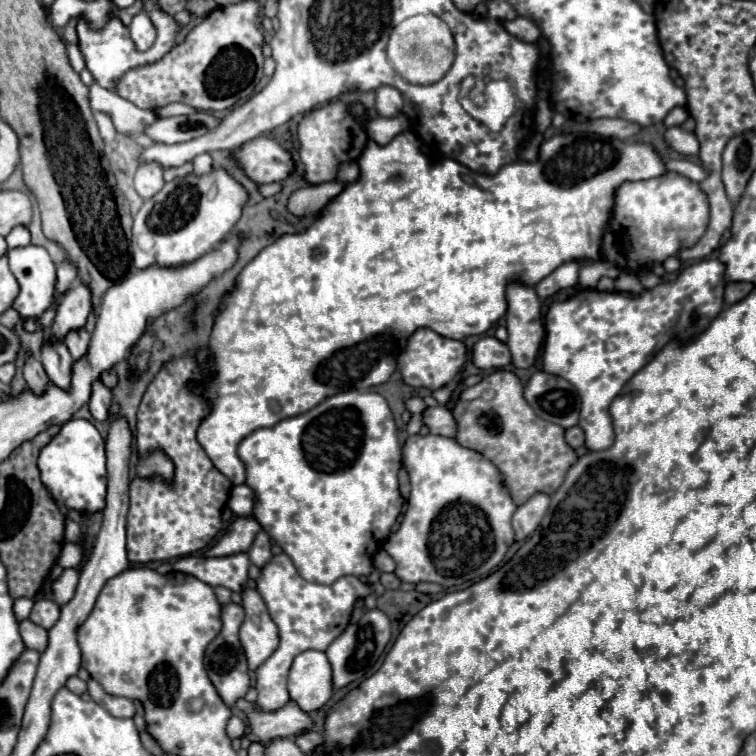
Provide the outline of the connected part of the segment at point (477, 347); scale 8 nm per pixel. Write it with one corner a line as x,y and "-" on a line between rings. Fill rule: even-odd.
484,336
474,344
472,362
476,368
482,368
482,370
504,368
510,364
510,352
508,352
506,344
502,344
500,340

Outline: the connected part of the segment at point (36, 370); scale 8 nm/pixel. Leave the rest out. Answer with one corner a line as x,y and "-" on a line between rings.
30,356
28,362
26,362
26,366
24,366
24,380
28,382
28,388
30,388
36,396
42,396
42,394
46,392
48,384
50,384
50,382
48,382
48,376
46,376
42,364
40,364
40,360
34,358
34,356

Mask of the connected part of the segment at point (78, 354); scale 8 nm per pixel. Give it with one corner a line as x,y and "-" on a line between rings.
82,328
78,332
70,332
66,338
64,338
64,344
68,346
70,354
74,360
80,360
82,356
86,356
88,352
88,346
90,346
90,334

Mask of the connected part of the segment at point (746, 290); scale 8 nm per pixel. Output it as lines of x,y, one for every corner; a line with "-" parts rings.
728,282
726,284
726,294
724,294
724,300
726,304
736,304
740,302
742,298
746,298
750,292
752,292
754,284
752,282

